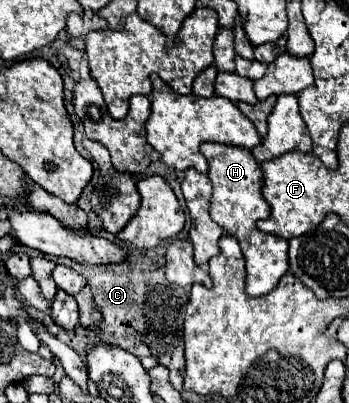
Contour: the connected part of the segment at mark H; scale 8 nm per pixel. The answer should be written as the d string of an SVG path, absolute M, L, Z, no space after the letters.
M203 144L201 154L209 162L209 180L213 184L213 198L211 198L211 218L219 222L219 226L235 236L241 244L245 262L247 262L247 282L245 292L247 296L263 296L271 292L281 276L287 272L287 240L279 236L265 234L257 228L257 220L269 216L269 206L261 196L261 170L259 164L253 160L251 152L245 148L225 146L225 144Z

